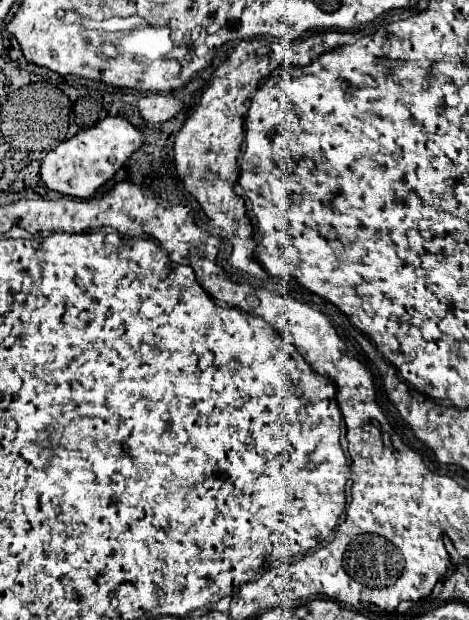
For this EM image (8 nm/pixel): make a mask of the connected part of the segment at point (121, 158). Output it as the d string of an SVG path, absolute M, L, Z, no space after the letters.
M107 117L97 125L77 133L73 139L61 143L41 163L41 179L53 191L69 197L94 197L97 189L109 181L123 163L143 145L143 133L123 117Z

